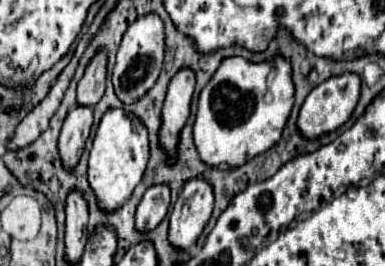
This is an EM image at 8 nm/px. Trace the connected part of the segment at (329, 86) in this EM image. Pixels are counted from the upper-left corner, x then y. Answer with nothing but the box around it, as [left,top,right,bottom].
[299,73,361,137]

